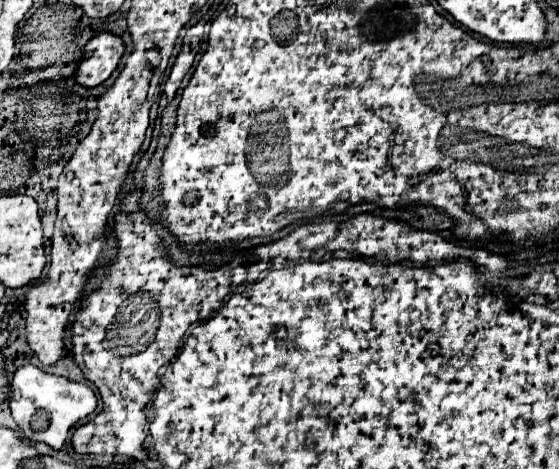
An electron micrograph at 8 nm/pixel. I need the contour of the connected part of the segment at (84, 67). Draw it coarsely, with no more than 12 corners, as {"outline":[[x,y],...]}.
{"outline":[[102,32],[82,50],[76,82],[94,88],[118,66],[122,38]]}

